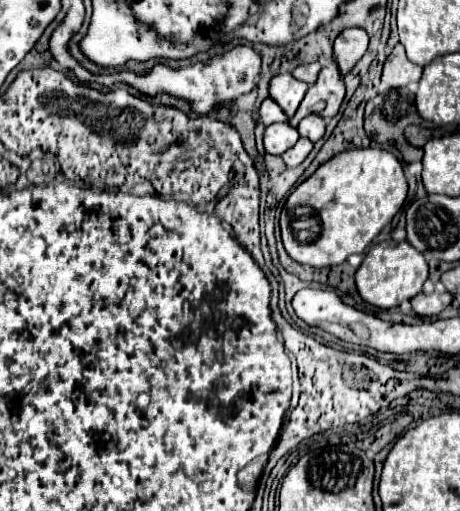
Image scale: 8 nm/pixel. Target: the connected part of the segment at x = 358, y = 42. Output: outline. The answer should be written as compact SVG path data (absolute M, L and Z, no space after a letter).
M351 27L341 31L341 35L335 39L335 45L333 45L341 75L347 75L351 67L355 67L355 63L365 55L367 45L369 45L369 35L365 29Z

